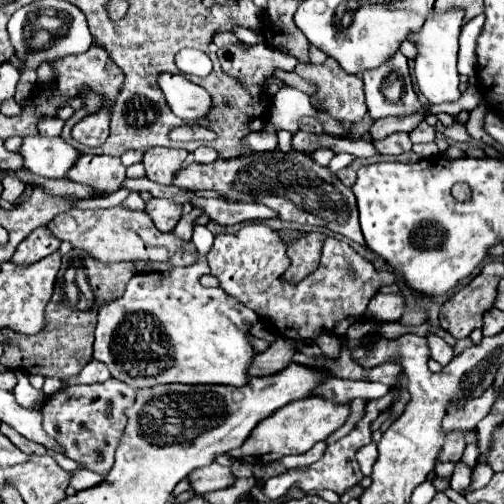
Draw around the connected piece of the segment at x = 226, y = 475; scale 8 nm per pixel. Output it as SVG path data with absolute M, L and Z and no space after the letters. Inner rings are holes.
M211 463L203 469L195 469L189 473L191 489L197 493L209 493L215 489L225 489L233 485L237 479L231 475L229 467L223 467L219 463Z

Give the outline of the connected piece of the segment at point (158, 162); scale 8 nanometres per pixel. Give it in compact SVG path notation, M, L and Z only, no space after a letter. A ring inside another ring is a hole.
M151 147L145 151L143 165L147 171L147 177L161 185L171 185L171 177L181 169L183 161L187 157L185 149L165 149L165 147Z

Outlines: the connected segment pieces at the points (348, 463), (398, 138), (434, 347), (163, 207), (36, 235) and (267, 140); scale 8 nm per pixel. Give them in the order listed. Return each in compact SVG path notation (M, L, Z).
M393 387L385 397L369 401L369 403L365 405L363 417L357 421L357 425L353 427L353 431L351 431L349 435L345 435L345 437L339 439L337 443L329 445L329 447L325 449L325 455L323 455L317 463L313 463L313 465L309 465L309 467L305 467L305 469L291 469L291 471L287 471L287 473L283 473L283 475L277 475L277 477L271 477L269 481L265 481L265 483L263 483L263 495L265 495L267 499L279 499L279 497L283 497L283 495L285 495L289 489L293 489L293 487L299 487L301 491L331 489L331 491L335 491L337 495L343 495L343 493L347 493L349 489L353 489L353 487L363 479L363 473L361 473L361 469L359 469L359 465L357 465L357 461L355 461L355 453L357 453L357 449L361 449L363 445L371 443L371 429L369 429L371 423L375 421L375 417L379 415L381 409L389 409L389 407L391 407L391 403L393 403L395 397L399 397L399 389L397 389L397 387Z
M391 133L389 137L381 141L371 141L371 143L383 155L399 155L399 153L411 151L411 139L407 133Z
M429 335L429 349L431 349L431 359L435 359L437 363L441 363L443 367L453 359L453 349L437 335Z
M151 199L147 203L147 215L153 219L159 231L173 231L179 223L183 207L169 199Z
M37 227L35 231L31 231L29 237L25 237L19 243L19 247L17 247L17 251L13 253L11 259L17 265L31 265L31 263L47 257L49 253L57 251L59 245L61 245L61 239L57 239L49 231L49 227Z
M253 133L247 137L247 143L255 149L255 151L273 151L277 149L277 133Z

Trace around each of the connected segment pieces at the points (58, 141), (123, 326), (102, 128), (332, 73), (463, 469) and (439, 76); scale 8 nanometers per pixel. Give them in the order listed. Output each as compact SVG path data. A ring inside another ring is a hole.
M31 135L23 139L19 155L23 157L25 169L35 175L65 177L71 165L75 165L75 157L79 157L79 151L65 143L61 137Z
M195 225L193 243L199 251L195 265L135 275L127 283L125 295L99 311L95 333L97 353L93 357L109 367L111 377L133 389L159 383L231 387L249 383L249 367L257 351L247 335L259 317L221 289L207 289L199 283L201 275L209 271L203 257L213 245L213 233L205 225ZM149 363L157 363L161 373L155 377L147 375Z
M91 115L73 129L73 139L87 147L99 147L109 135L109 115Z
M327 57L327 61L321 63L321 65L299 63L295 67L295 73L301 75L301 77L305 77L305 79L309 79L313 85L317 85L317 93L319 93L317 97L319 97L319 103L321 103L321 111L327 111L335 119L347 121L347 123L357 123L367 113L365 91L363 91L363 79L361 79L361 75L345 73L341 69L341 65L333 57Z
M457 461L453 477L451 477L451 487L457 493L463 493L469 487L469 483L471 483L471 469L463 461Z
M453 9L447 13L431 13L423 27L415 33L409 33L407 41L417 47L415 57L415 77L425 99L435 103L447 103L459 99L459 73L457 73L457 53L459 53L459 35L463 27L463 9Z

